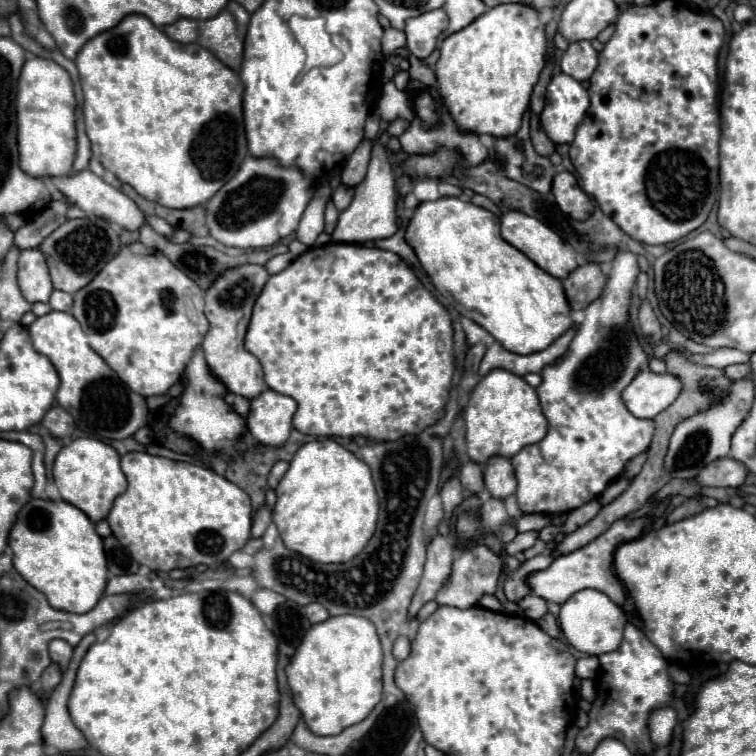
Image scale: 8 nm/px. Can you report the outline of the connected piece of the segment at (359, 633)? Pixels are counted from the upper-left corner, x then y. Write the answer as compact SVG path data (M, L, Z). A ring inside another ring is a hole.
M352 614L312 624L286 666L286 678L294 706L312 734L334 736L362 722L382 696L382 646L374 624Z

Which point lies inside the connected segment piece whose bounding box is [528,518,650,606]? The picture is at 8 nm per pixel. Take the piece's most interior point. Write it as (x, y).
(590, 566)

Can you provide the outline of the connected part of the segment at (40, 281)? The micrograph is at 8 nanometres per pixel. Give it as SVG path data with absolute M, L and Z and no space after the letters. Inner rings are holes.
M28 248L18 258L18 284L28 302L48 302L52 294L46 256L40 248Z

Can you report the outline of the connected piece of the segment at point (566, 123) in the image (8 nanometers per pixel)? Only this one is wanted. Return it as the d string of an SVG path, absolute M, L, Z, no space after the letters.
M556 74L550 80L550 84L548 84L548 90L546 90L546 106L544 106L542 118L540 118L542 128L548 134L548 138L554 144L570 144L574 140L576 128L582 122L588 106L590 106L590 98L588 98L588 92L584 90L584 86L578 80L570 78L568 74Z

